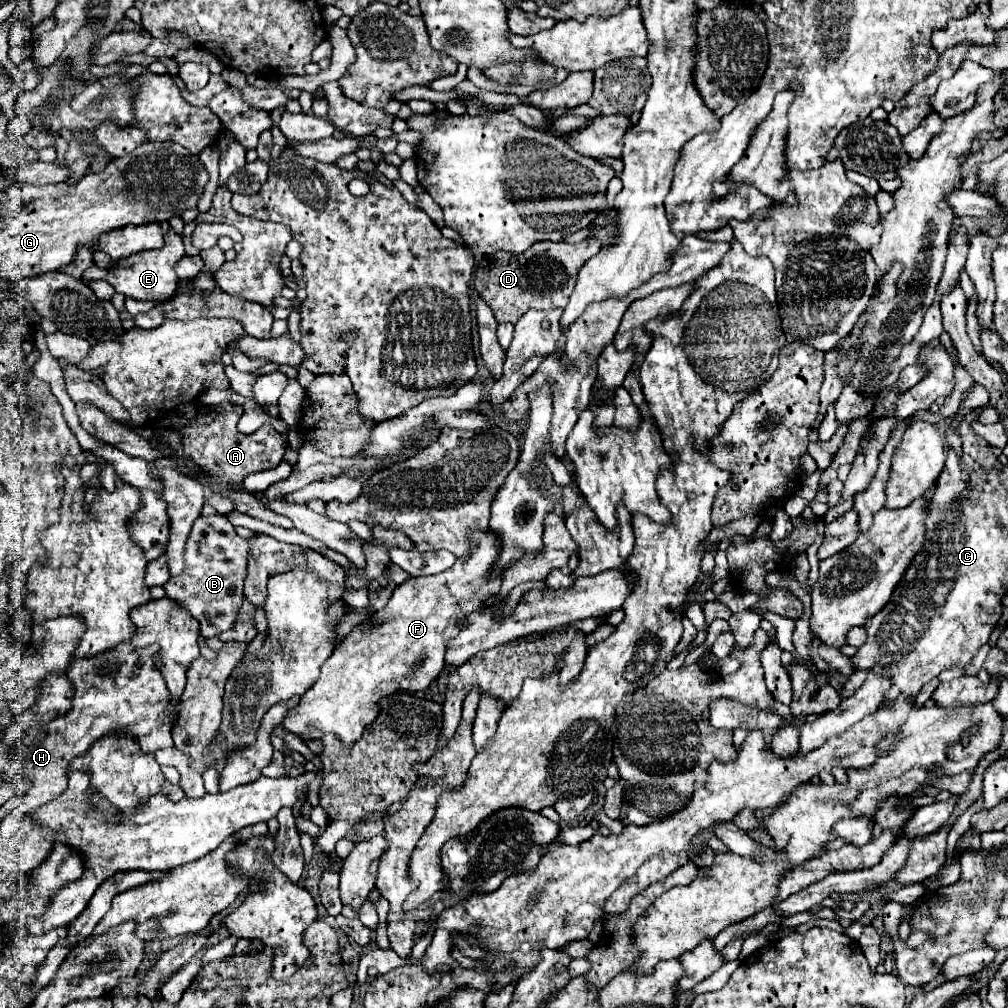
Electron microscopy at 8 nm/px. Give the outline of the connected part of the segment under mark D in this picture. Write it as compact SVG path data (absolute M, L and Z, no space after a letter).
M586 238L578 244L566 242L538 242L530 246L522 254L510 252L494 252L490 256L478 258L476 264L476 292L480 298L492 308L494 318L498 322L512 322L520 320L528 310L552 310L552 308L566 308L570 294L574 292L574 284L578 278L578 270L582 262L590 256L600 252L598 238Z

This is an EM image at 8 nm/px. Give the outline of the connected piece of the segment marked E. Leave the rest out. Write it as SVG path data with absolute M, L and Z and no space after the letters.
M174 230L164 232L164 246L160 250L146 250L138 252L134 256L128 256L126 260L112 262L110 268L100 268L100 266L90 266L84 274L82 280L106 280L110 286L114 286L116 292L132 296L136 300L152 300L152 302L164 302L174 296L178 288L178 276L174 272L174 264L184 256L184 242L182 234L176 234Z

